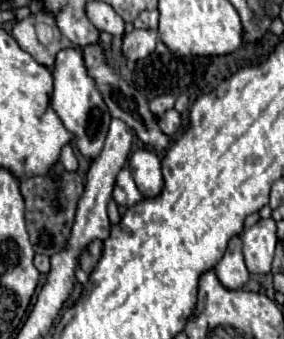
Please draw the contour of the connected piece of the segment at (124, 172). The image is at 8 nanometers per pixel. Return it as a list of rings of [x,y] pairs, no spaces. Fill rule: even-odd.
[[[122,168],[118,178],[116,178],[116,186],[114,186],[114,200],[116,204],[122,204],[122,206],[134,206],[134,202],[140,202],[142,200],[142,194],[140,190],[136,188],[134,184],[134,178],[130,174],[128,168]]]

